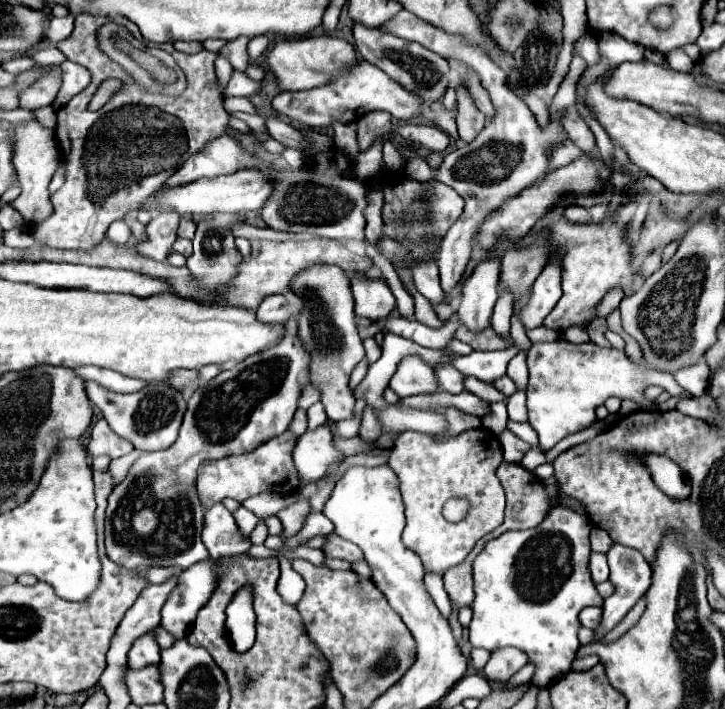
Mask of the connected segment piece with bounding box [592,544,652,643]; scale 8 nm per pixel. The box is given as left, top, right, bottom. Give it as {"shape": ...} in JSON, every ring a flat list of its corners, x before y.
{"shape":[[613,544,606,555,608,565,610,565,610,581,616,585,616,593,604,601,602,621,600,621,600,625,594,629,592,643,600,641,608,631,612,631,612,629,624,619,624,615,632,609,632,605,648,591,648,587,650,587,650,583,652,583,652,581,650,581,650,577,652,577,652,567,650,567,650,563,646,563,646,559,642,557,640,551]]}

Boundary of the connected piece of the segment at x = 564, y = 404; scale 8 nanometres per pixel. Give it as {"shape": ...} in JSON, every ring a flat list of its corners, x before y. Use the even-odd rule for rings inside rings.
{"shape":[[566,339,554,343,538,343,528,351,528,423,538,433,540,449,546,453,570,433,588,429,596,421,596,407,608,397,634,401,640,409,650,409,644,389,650,385,664,387,672,397,690,395,682,389,670,373,658,373,646,365,638,365,618,349,602,349,594,343,574,345]]}

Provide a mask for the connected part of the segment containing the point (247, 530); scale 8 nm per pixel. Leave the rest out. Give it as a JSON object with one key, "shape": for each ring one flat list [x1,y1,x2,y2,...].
{"shape":[[240,507,238,511,234,511,234,519,238,521,238,527,242,529,242,533,244,533,246,537,252,533,252,529,254,529,256,523,258,523,258,517,256,517,252,511,244,509,244,507]]}

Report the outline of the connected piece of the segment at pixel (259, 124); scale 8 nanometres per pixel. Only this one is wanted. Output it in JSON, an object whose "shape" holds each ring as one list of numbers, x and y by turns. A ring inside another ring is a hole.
{"shape":[[242,112,233,113,232,116,245,121,252,131,264,132,266,130,264,119,261,116,254,116]]}

